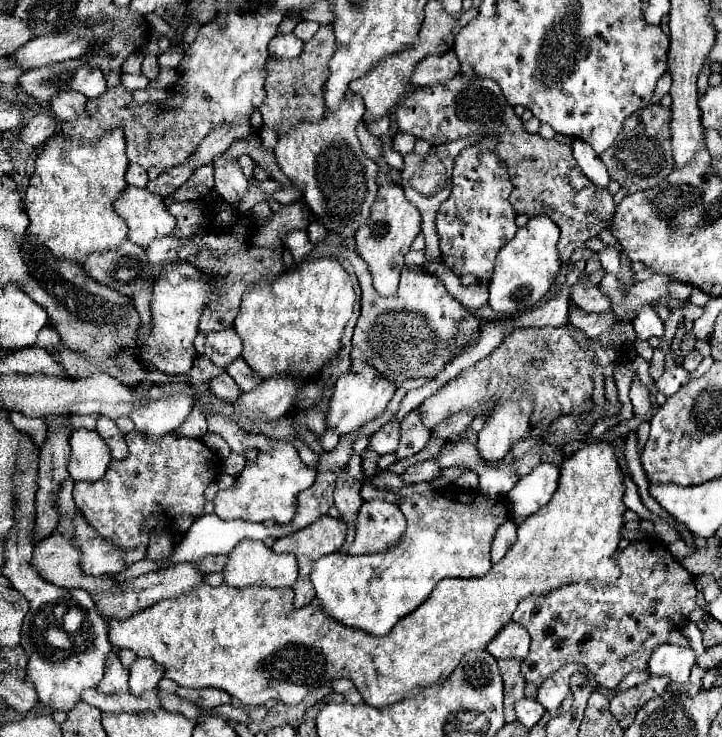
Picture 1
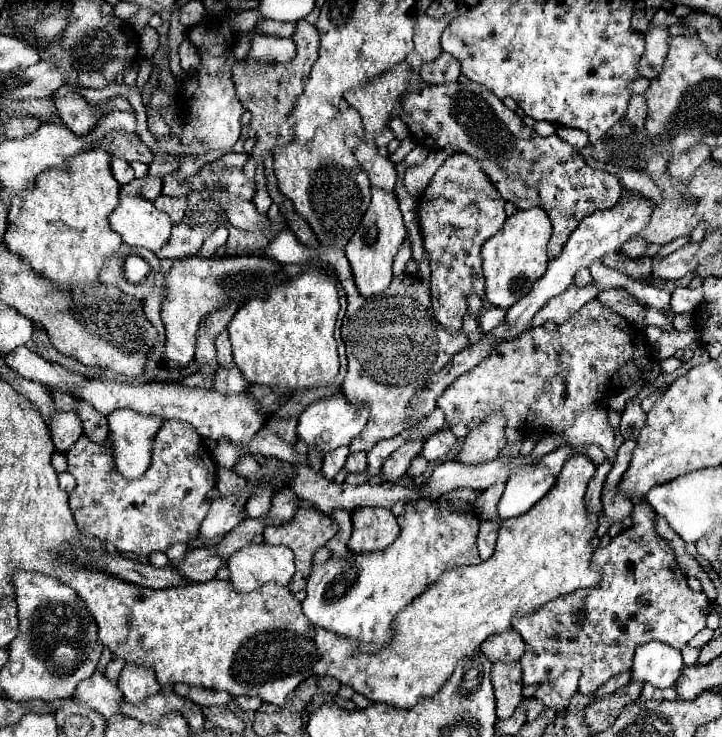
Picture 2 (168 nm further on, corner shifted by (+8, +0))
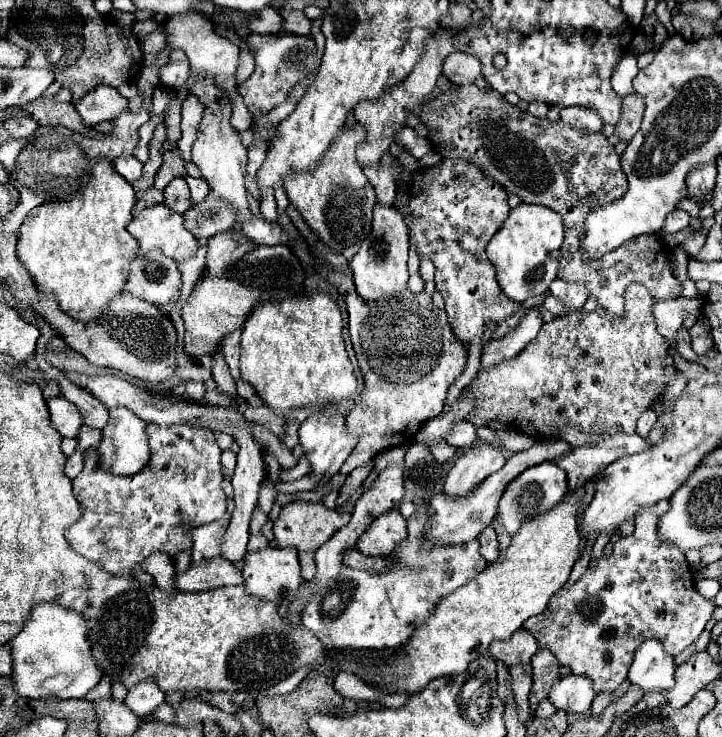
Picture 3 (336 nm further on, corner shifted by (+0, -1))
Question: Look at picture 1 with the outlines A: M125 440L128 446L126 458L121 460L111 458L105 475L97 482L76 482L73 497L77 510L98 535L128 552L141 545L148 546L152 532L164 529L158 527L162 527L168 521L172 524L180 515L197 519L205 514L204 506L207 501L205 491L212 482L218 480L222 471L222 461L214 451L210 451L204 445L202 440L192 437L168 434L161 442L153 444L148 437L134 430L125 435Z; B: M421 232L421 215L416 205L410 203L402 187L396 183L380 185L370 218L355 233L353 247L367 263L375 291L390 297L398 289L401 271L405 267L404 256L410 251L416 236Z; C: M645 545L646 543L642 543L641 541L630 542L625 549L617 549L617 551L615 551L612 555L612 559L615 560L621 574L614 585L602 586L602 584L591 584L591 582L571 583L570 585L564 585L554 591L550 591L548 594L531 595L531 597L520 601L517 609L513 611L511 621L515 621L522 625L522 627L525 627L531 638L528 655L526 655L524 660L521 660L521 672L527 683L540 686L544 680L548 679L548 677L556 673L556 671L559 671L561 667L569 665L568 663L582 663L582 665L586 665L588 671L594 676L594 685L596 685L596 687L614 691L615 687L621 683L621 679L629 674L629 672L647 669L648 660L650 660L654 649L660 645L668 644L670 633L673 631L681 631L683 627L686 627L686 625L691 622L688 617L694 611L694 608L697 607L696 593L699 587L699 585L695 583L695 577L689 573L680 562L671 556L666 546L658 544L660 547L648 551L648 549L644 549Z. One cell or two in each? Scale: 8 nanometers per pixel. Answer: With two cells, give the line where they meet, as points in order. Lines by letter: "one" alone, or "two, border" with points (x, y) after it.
A: one
B: one
C: one

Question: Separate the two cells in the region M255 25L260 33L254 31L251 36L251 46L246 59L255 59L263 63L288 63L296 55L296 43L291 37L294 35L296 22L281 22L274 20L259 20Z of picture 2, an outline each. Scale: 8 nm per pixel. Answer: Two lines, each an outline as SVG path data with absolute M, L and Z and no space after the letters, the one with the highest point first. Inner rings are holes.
M259 20L255 25L261 34L270 35L271 37L291 38L296 28L296 22L281 22L274 20Z
M254 31L246 59L263 63L288 63L296 55L296 43L291 38L271 37Z

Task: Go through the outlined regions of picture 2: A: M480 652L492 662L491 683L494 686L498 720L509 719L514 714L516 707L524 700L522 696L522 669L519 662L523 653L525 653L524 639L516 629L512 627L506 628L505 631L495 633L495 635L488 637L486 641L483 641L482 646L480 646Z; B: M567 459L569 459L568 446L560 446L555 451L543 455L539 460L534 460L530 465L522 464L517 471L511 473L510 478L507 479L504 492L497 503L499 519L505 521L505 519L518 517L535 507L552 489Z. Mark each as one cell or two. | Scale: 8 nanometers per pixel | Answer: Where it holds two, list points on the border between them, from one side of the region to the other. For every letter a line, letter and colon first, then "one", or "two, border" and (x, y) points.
A: two, border (518, 661), (504, 662), (499, 660), (492, 664)
B: two, border (532, 463), (543, 464), (556, 476)

